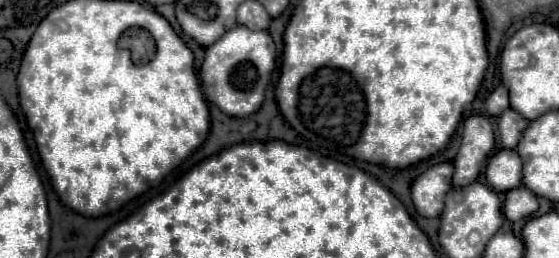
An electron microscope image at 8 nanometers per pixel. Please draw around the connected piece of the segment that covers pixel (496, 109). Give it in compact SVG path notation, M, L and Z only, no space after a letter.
M499 85L489 97L487 97L487 113L493 117L499 117L509 107L509 93L503 85Z

